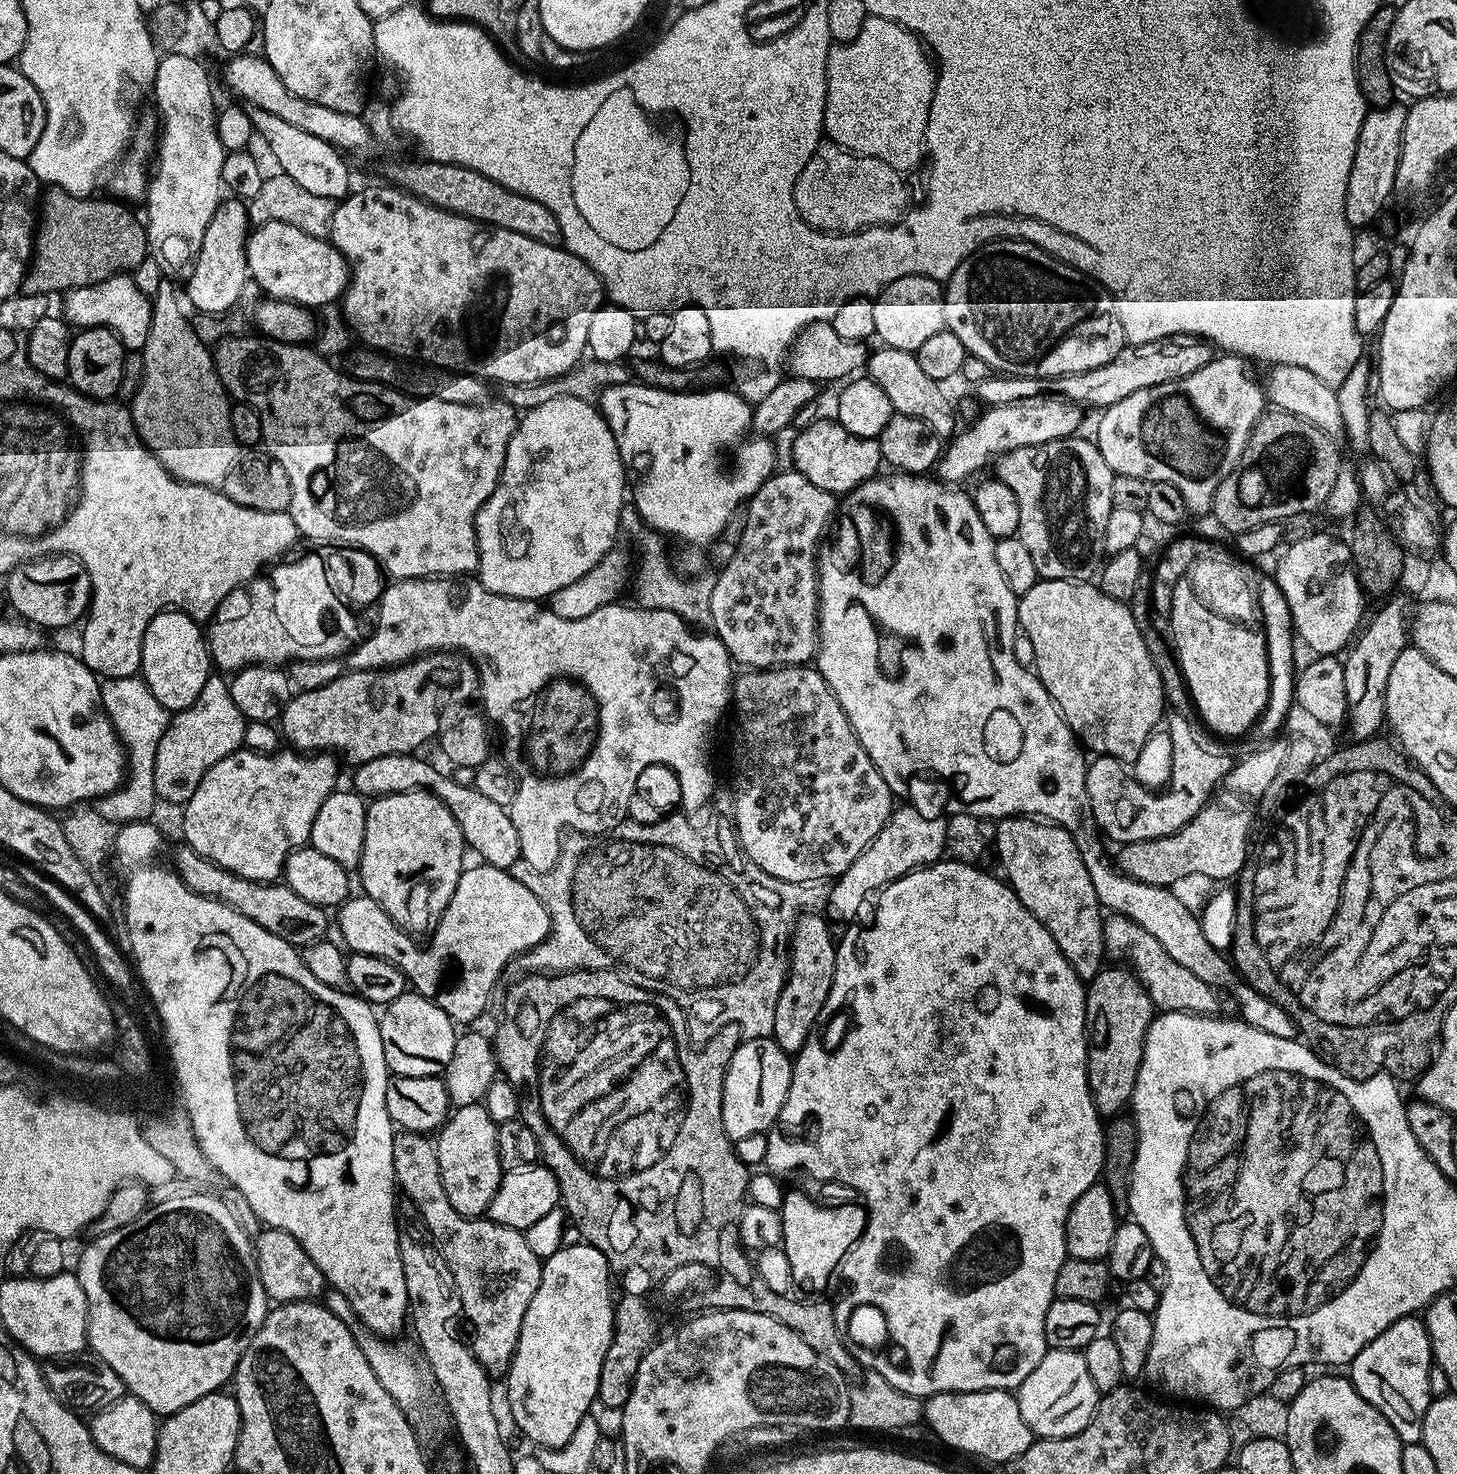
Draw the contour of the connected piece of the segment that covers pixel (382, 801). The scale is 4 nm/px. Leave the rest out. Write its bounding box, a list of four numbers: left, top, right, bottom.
[358,790,466,933]

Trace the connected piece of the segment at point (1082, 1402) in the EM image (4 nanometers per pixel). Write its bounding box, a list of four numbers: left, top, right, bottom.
[1014,1348,1098,1440]

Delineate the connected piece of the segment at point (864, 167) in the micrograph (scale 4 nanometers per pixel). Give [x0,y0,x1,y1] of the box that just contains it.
[793,141,908,234]

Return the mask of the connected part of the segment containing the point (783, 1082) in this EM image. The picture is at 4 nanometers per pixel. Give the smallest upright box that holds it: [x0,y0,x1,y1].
[722,1038,792,1140]

